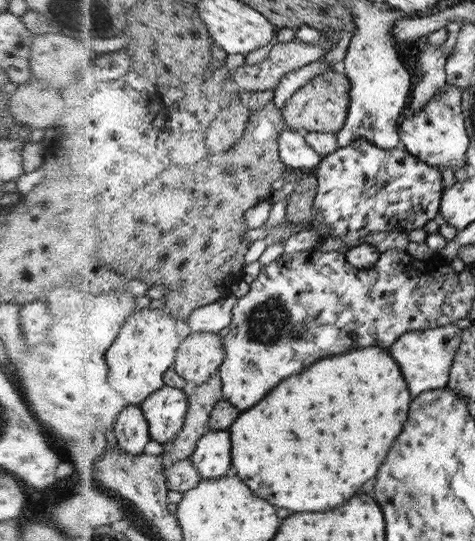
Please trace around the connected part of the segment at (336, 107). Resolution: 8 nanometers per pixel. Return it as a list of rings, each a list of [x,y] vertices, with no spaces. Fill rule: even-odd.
[[[340,67],[307,82],[307,85],[295,93],[281,110],[285,120],[287,120],[288,128],[295,132],[332,134],[339,132],[348,121],[348,111],[351,107],[351,89],[351,80],[345,72],[340,70]]]

